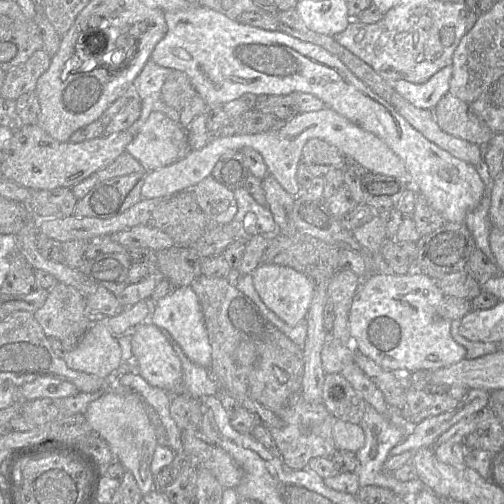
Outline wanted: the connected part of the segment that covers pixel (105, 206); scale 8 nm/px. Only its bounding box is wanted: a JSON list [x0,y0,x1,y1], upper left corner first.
[73,173,146,218]

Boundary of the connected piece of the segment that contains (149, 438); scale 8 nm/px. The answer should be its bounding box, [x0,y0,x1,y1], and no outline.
[84,392,158,495]

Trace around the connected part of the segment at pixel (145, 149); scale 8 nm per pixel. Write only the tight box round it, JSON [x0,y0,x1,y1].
[126,111,183,172]

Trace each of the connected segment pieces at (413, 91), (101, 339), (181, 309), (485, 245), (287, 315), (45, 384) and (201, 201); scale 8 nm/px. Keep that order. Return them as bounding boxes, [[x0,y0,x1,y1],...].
[[390,65,452,110],[64,323,121,378],[149,286,212,369],[465,160,495,263],[251,263,314,327],[18,377,77,401],[193,176,237,225]]

